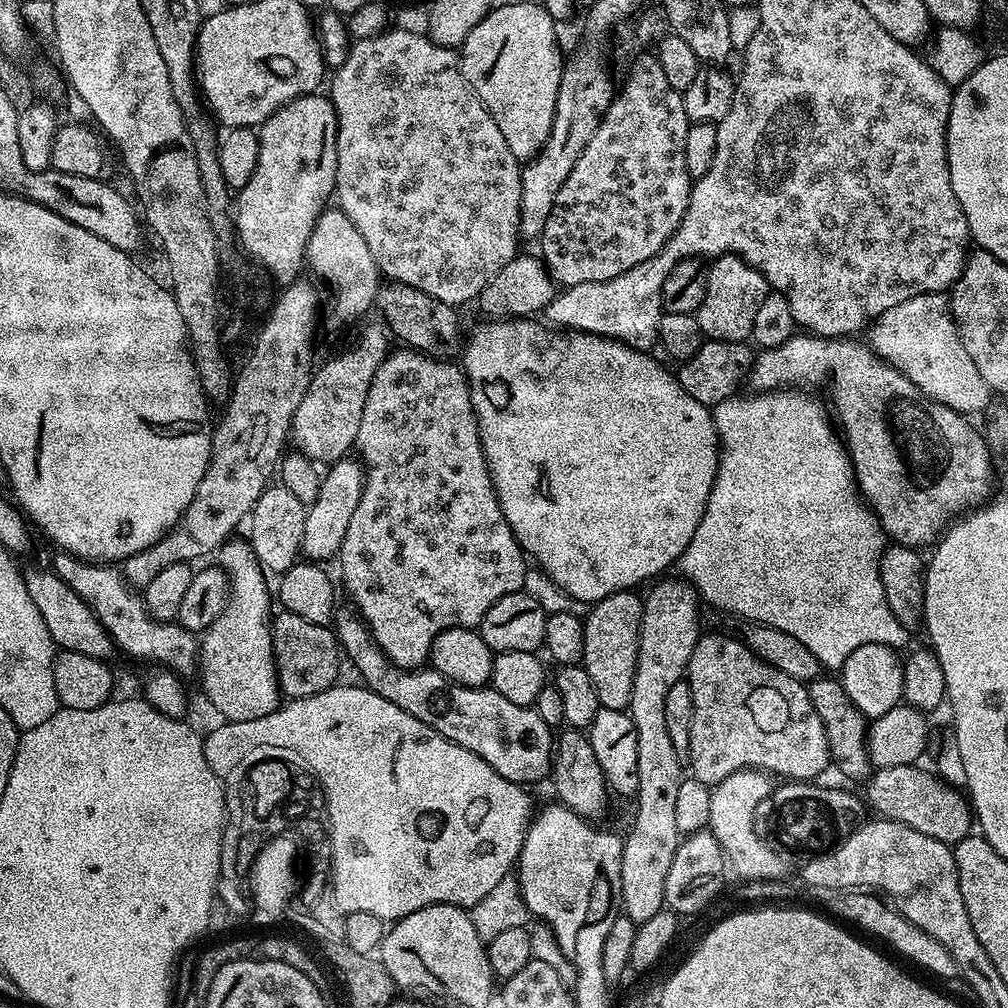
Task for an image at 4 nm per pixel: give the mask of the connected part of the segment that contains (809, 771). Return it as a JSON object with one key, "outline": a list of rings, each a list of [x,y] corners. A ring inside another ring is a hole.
{"outline":[[[701,635],[699,642],[694,646],[694,654],[688,663],[686,679],[690,686],[690,694],[694,698],[694,718],[690,722],[690,750],[688,751],[687,767],[692,767],[690,772],[691,779],[702,782],[709,786],[715,786],[722,783],[730,774],[742,772],[745,768],[755,768],[763,770],[773,777],[783,778],[788,782],[812,782],[823,774],[827,768],[830,768],[830,757],[828,755],[828,743],[826,742],[826,730],[822,726],[822,718],[818,718],[818,710],[810,702],[810,694],[806,684],[800,680],[795,680],[789,674],[783,673],[782,670],[768,665],[766,661],[760,660],[748,648],[743,639],[735,640],[732,636],[708,636]]]}

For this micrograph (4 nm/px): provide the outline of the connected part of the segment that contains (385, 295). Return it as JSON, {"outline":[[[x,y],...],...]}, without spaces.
{"outline":[[[384,282],[376,292],[374,308],[377,313],[380,311],[379,319],[401,345],[415,348],[417,352],[424,352],[438,360],[451,361],[461,355],[462,332],[460,336],[460,320],[453,305],[430,298],[430,294],[412,286]]]}

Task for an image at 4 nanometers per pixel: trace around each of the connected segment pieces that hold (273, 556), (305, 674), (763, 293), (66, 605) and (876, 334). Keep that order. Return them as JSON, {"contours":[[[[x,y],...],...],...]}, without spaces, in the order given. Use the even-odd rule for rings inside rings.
{"contours":[[[[276,482],[265,488],[258,502],[252,507],[252,514],[247,521],[246,539],[252,545],[254,554],[258,558],[265,573],[282,574],[294,567],[302,556],[304,535],[306,534],[306,518],[308,508],[291,490],[286,490],[283,484]]],[[[281,611],[272,625],[272,649],[276,655],[276,677],[280,683],[280,690],[288,700],[322,694],[322,690],[333,687],[341,679],[342,649],[335,631],[329,625],[306,622],[306,618],[298,618],[298,614]]],[[[731,254],[715,257],[707,265],[707,270],[706,298],[702,298],[702,306],[694,313],[705,337],[726,342],[747,341],[754,330],[754,317],[770,291],[766,278],[742,257]]],[[[55,571],[48,572],[28,572],[25,575],[26,590],[30,590],[30,599],[34,601],[34,607],[38,614],[42,614],[42,622],[46,622],[46,630],[50,630],[50,638],[57,649],[66,652],[77,652],[86,654],[90,658],[111,661],[112,652],[114,653],[114,641],[109,636],[108,631],[102,626],[102,622],[86,606],[62,578],[58,578]]],[[[927,292],[886,310],[871,325],[867,336],[872,351],[910,378],[923,396],[961,414],[980,412],[985,407],[984,412],[989,407],[990,389],[982,382],[982,374],[978,374],[970,354],[966,354],[966,346],[962,346],[952,306],[945,293]]]]}

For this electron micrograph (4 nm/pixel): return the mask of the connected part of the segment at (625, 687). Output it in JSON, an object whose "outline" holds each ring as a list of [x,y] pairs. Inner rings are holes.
{"outline":[[[632,590],[610,594],[591,605],[583,617],[584,658],[582,666],[586,670],[586,674],[590,674],[590,682],[594,682],[594,691],[598,693],[598,702],[601,708],[609,708],[619,712],[625,711],[630,702],[630,694],[634,690],[634,674],[640,649],[640,627],[644,613],[644,600],[641,597],[636,597],[636,594]]]}

